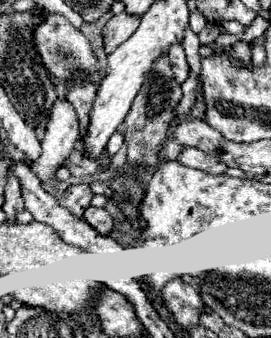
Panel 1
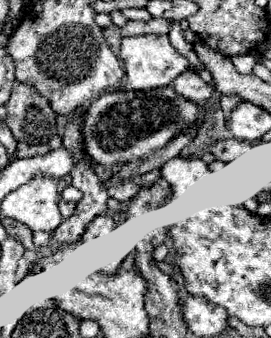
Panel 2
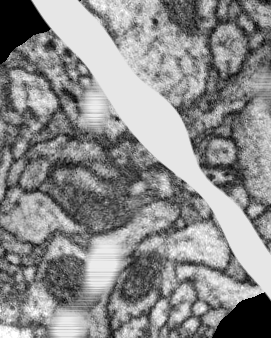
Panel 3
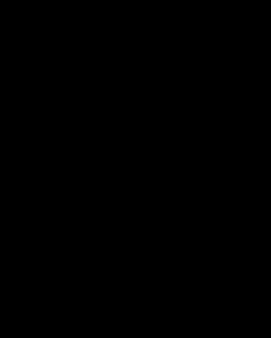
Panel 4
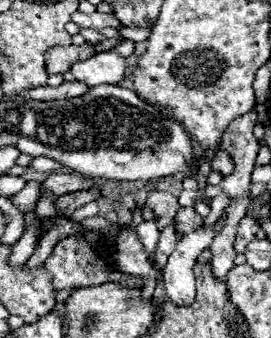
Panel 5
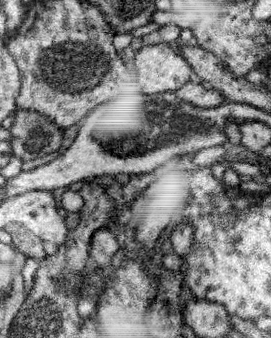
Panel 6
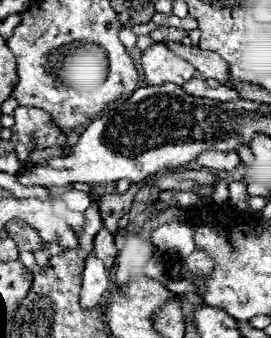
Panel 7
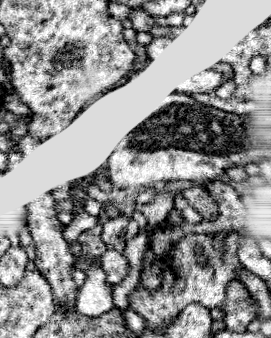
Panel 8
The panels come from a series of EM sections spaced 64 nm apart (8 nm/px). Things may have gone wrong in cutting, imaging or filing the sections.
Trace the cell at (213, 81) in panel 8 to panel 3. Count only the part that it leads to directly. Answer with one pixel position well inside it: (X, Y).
(33, 217)

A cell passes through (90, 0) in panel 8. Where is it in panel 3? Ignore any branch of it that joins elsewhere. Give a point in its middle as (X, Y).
(70, 295)

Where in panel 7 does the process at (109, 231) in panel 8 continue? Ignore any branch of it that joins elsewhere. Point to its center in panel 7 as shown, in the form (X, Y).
(115, 206)

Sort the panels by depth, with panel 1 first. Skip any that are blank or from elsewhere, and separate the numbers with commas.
1, 3, 2, 6, 7, 5, 8

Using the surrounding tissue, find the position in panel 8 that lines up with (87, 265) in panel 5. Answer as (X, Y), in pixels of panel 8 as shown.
(189, 282)

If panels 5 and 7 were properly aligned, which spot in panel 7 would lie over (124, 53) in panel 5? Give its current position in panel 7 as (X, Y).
(149, 49)

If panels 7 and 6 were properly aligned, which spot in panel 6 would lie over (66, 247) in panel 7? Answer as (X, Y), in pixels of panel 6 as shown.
(66, 249)

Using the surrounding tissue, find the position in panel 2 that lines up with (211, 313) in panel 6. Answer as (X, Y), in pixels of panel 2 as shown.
(218, 320)

